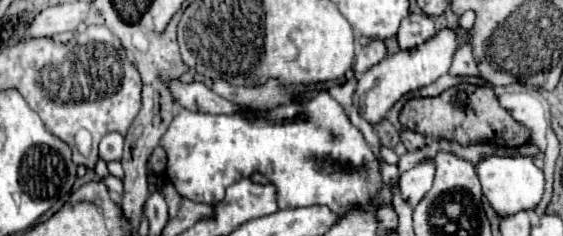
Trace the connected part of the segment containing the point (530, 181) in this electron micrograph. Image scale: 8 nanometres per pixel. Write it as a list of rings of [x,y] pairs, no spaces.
[[[500,154],[482,156],[480,162],[476,164],[476,174],[480,178],[486,200],[490,202],[498,216],[510,216],[518,210],[534,208],[544,192],[544,174],[534,164],[532,156],[500,156]]]

